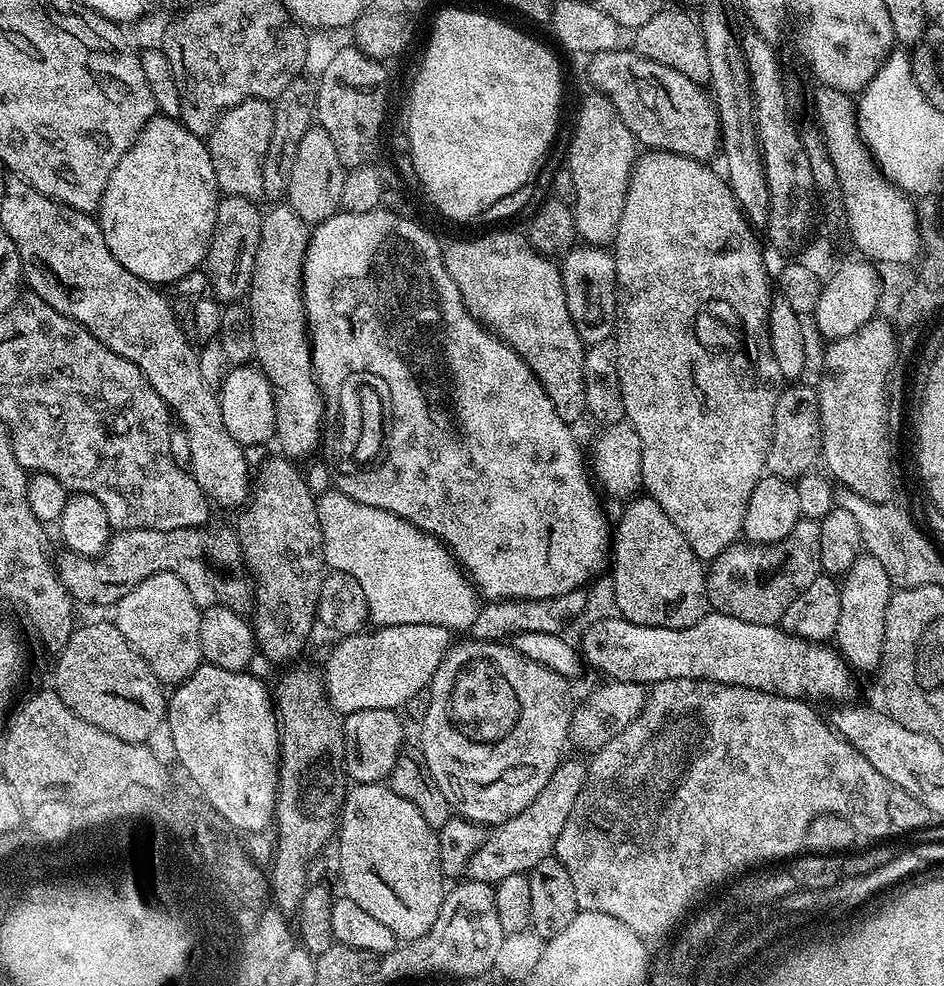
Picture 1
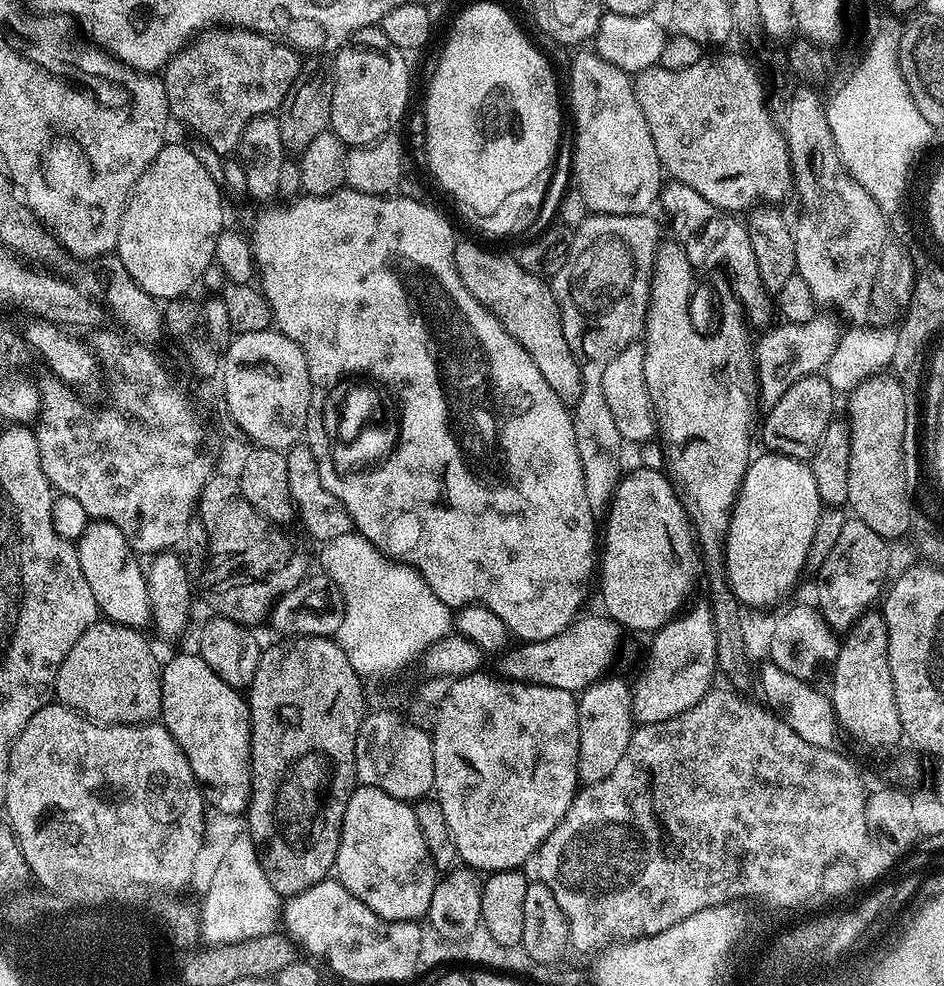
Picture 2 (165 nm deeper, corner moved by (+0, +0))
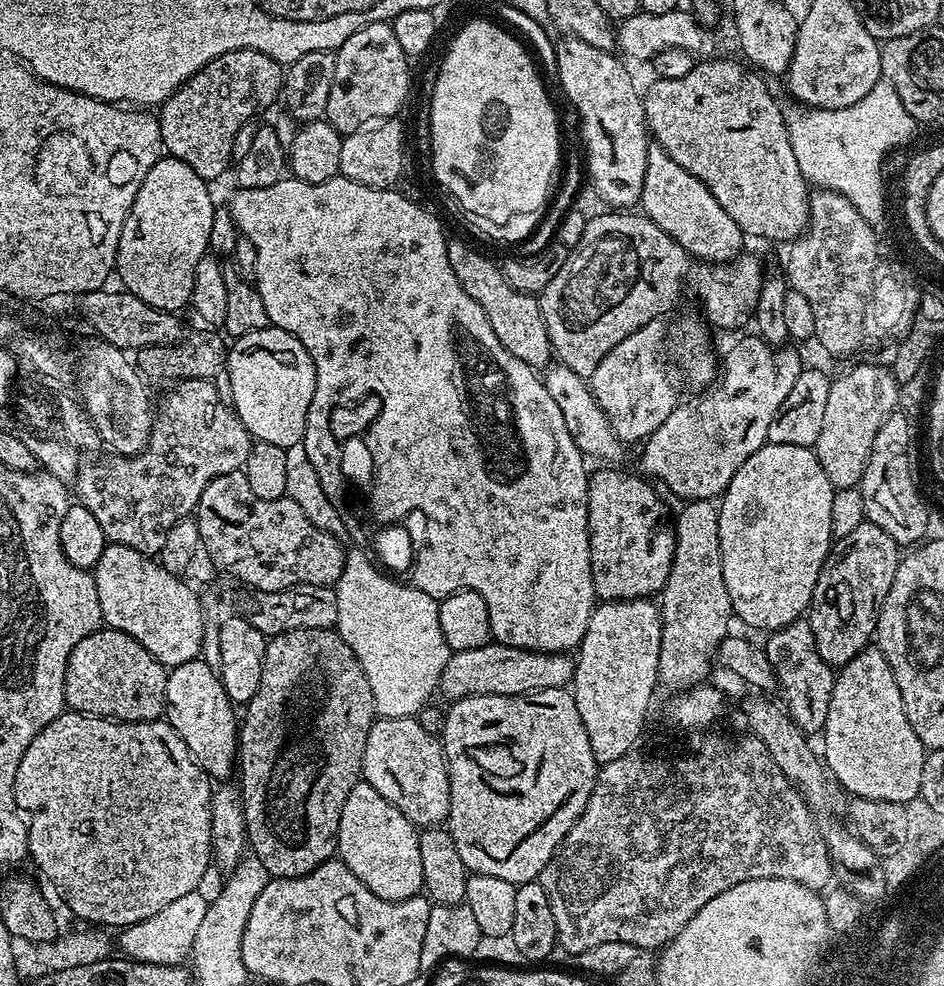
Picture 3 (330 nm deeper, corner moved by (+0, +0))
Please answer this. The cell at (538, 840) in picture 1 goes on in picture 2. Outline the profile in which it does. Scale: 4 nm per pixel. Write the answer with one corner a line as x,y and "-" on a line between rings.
605,678
597,680
579,693
576,701
576,721
580,745
576,775
581,785
597,784
604,780
626,754
626,746
634,731
632,719
632,693
629,685
620,680

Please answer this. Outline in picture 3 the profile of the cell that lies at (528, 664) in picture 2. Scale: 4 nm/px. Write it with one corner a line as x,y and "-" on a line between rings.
490,642
474,650
452,652
442,670
439,691
448,695
449,701
467,696
521,696
527,692
564,688
571,685
574,675
574,660
562,652
531,652

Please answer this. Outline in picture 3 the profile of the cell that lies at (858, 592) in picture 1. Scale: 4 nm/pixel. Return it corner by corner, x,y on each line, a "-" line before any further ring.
869,646
862,649
854,658
850,658
850,662
846,662
844,667
835,673
835,678
834,690
830,698
830,710
826,714
826,722
824,723
824,731
822,733
822,739
824,739
822,759
829,773
834,777
835,783
837,780
846,791
852,792
851,795
853,797
861,796
862,798
874,798
875,800
898,802
899,804
908,804
912,802
912,799
915,801
920,794
922,766
924,765
926,749
923,742
918,738
918,734
914,734
914,726
910,726
910,722
906,718
906,710
902,706
902,694
898,690
898,682
894,682
894,674
890,670
890,662
886,662
880,647

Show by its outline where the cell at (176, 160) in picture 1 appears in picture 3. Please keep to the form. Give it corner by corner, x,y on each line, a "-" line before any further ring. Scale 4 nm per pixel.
165,155
142,178
142,186
122,226
115,267
124,283
121,285
163,312
179,313
180,308
189,307
194,270
198,270
198,262
209,251
211,222
217,208
208,188
209,181
194,174
186,162

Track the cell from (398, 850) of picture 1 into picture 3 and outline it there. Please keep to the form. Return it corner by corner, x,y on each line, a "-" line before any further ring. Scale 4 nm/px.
365,780
357,783
346,798
342,818
339,819
337,855
355,877
378,894
378,898
405,900
421,895
424,879
419,831
411,820

